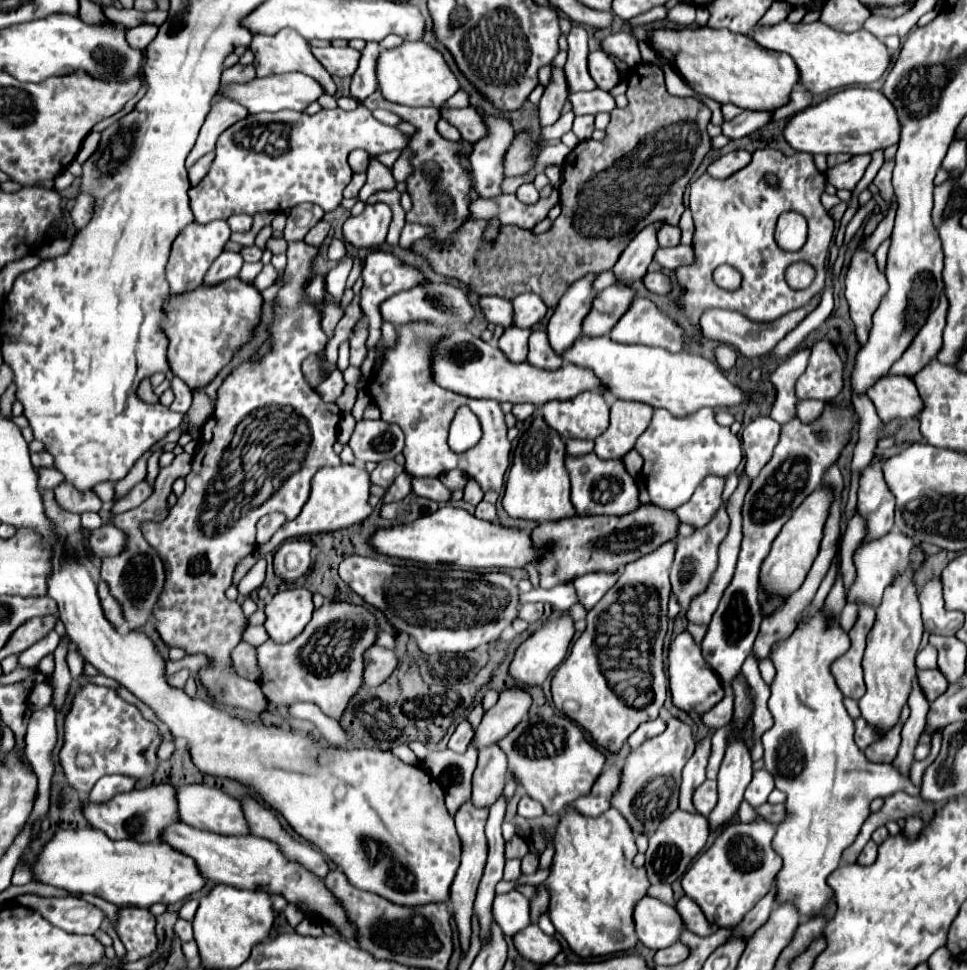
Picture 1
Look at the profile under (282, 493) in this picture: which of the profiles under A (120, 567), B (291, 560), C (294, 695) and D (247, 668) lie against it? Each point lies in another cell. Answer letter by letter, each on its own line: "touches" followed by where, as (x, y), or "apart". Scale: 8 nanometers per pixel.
A: touches (158, 554)
B: apart
C: touches (262, 692)
D: touches (234, 666)

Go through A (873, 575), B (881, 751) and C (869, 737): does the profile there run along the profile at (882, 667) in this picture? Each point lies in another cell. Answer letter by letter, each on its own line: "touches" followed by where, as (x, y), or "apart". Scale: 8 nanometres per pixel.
A: touches (895, 575)
B: touches (889, 729)
C: touches (870, 724)

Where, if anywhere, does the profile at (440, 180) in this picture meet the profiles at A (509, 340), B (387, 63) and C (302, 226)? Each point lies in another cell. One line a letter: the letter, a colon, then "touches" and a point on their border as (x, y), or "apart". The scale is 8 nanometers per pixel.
A: apart
B: touches (405, 105)
C: apart

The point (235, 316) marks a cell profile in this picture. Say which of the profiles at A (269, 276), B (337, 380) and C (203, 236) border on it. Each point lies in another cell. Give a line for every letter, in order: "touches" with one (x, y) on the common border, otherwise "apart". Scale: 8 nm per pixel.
A: touches (256, 289)
B: apart
C: touches (187, 288)

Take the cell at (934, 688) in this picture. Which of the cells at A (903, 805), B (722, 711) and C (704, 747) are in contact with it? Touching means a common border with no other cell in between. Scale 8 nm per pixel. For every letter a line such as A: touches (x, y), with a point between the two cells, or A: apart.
A: apart
B: apart
C: apart

